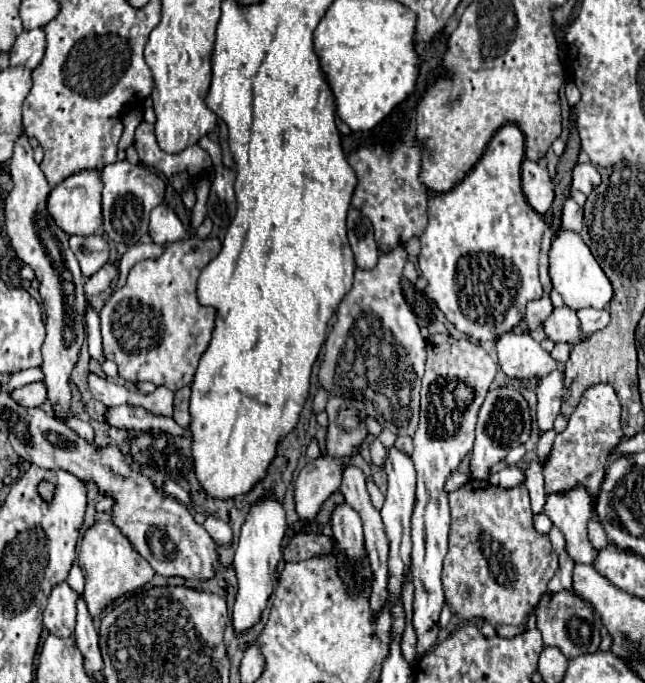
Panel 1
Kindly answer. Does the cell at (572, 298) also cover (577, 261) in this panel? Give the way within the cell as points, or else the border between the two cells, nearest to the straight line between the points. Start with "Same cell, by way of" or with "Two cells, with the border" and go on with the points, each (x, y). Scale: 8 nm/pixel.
Same cell, by way of (575, 280)

